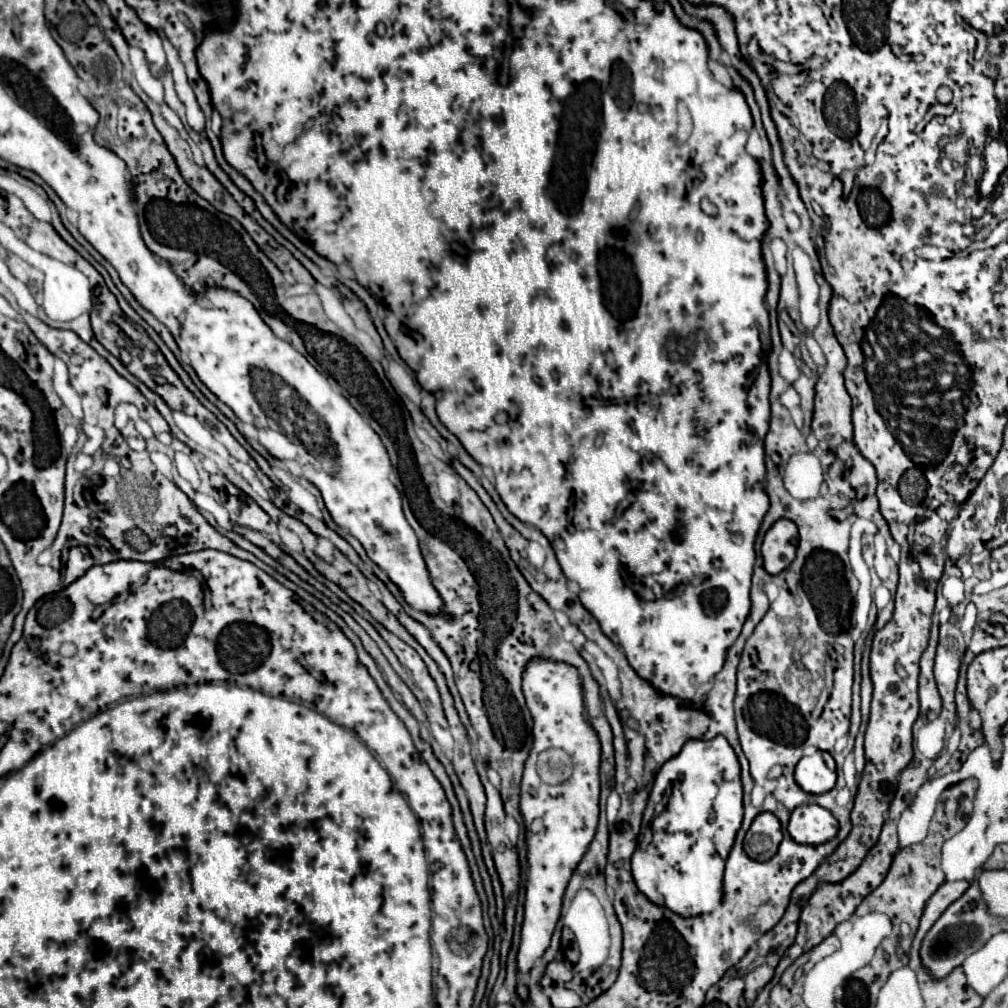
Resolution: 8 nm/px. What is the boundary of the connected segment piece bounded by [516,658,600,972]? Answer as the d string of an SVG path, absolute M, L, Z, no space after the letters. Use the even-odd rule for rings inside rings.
M542 658L532 660L526 666L522 678L522 690L526 704L532 712L534 746L526 760L522 778L520 812L524 824L530 826L534 818L542 818L544 828L538 834L526 832L528 848L528 880L524 902L524 924L520 936L520 948L516 956L518 972L530 972L550 944L550 936L560 918L560 906L564 890L576 870L580 858L590 846L598 826L598 794L600 794L600 742L596 732L582 716L582 686L574 666L562 662L548 662ZM562 748L572 756L572 776L558 784L544 784L536 772L536 758L542 750Z

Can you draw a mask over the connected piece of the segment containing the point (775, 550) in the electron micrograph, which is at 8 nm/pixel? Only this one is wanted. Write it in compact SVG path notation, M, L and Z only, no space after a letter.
M786 518L778 520L764 536L762 542L762 558L764 558L764 570L768 574L776 576L784 572L792 558L796 558L796 546L798 546L798 530L794 522L788 522Z

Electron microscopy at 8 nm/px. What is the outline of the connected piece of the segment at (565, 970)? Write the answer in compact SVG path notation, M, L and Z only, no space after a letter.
M550 962L546 968L546 976L550 976L556 984L566 984L572 980L572 964L570 962Z

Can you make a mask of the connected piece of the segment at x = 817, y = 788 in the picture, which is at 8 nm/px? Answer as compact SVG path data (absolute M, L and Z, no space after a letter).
M816 750L796 766L796 782L804 792L824 794L836 784L836 764L828 752Z

